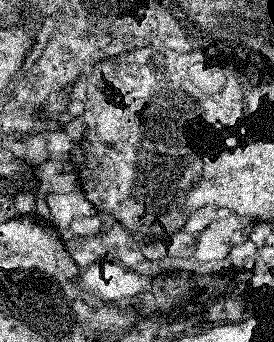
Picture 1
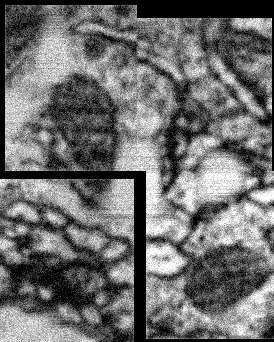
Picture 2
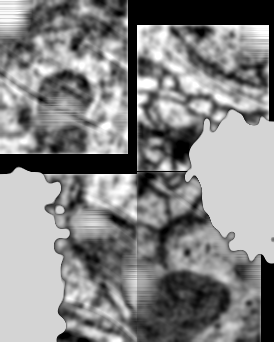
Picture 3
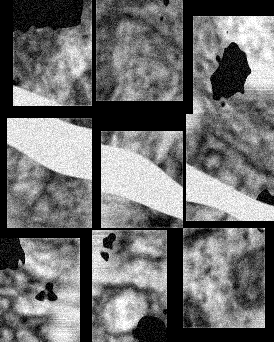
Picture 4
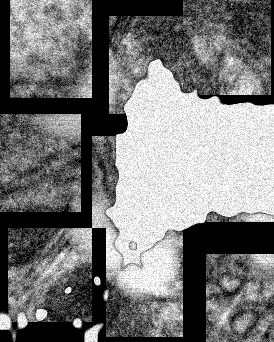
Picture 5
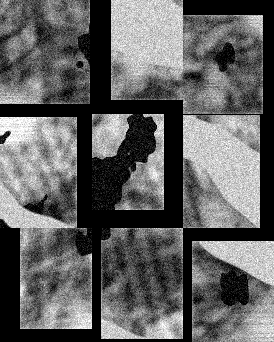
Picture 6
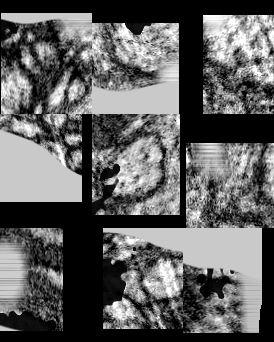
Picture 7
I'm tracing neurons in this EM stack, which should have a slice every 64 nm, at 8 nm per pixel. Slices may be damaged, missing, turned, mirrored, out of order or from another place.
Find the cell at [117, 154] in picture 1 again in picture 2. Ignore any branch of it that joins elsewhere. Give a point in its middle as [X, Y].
[114, 112]

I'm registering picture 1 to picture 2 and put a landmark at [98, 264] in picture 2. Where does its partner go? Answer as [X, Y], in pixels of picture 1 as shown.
[152, 275]

